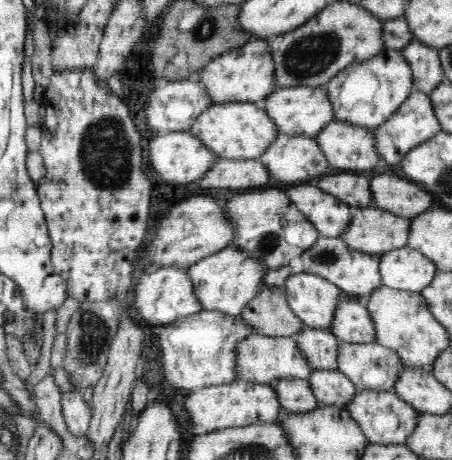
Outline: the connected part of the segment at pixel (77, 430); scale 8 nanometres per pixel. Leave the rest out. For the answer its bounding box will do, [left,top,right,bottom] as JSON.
[60,390,92,436]

